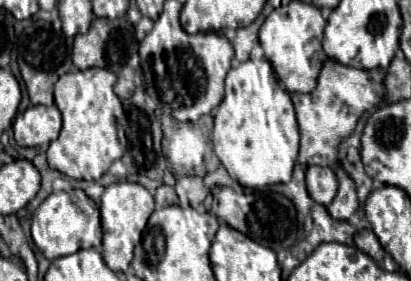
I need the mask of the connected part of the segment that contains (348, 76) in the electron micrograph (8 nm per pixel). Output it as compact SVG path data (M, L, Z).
M325 60L317 88L309 94L293 94L293 104L299 120L301 132L301 150L299 160L307 166L333 166L339 142L355 130L357 120L369 108L377 108L383 104L385 88L383 88L383 68L375 70L361 70L343 66L335 60Z

